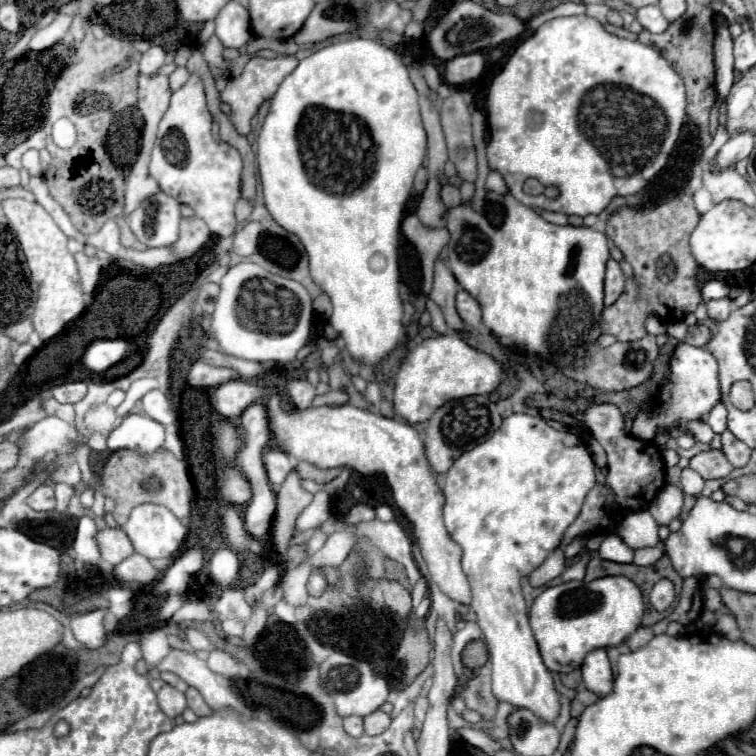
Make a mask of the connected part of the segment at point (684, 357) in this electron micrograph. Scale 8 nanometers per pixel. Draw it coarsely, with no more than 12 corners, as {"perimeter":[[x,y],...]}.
{"perimeter":[[681,342],[661,386],[661,408],[643,408],[631,434],[649,442],[721,402],[719,364]]}

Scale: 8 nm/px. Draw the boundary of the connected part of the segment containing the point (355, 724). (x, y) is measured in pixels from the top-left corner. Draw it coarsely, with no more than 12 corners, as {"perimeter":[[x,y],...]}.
{"perimeter":[[343,718],[349,736],[363,736],[363,718]]}

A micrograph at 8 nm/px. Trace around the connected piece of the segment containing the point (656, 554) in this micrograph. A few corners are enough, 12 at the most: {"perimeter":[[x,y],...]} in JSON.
{"perimeter":[[663,546],[635,552],[635,566],[651,566],[663,556]]}

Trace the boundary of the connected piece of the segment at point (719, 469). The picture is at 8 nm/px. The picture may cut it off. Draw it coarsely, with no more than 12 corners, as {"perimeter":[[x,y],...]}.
{"perimeter":[[707,450],[689,464],[705,480],[725,478],[733,466],[721,450]]}

